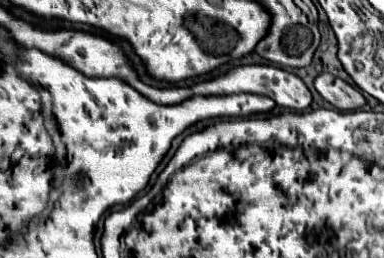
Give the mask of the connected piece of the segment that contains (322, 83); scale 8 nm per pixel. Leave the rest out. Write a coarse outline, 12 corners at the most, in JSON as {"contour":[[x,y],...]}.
{"contour":[[331,73],[317,75],[315,89],[339,111],[365,105],[353,85]]}

